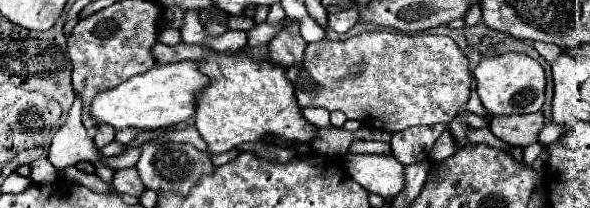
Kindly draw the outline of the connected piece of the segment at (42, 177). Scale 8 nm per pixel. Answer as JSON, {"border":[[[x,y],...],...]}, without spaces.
{"border":[[[47,159],[33,161],[31,163],[31,179],[35,183],[53,183],[53,179],[57,179],[57,169]]]}

